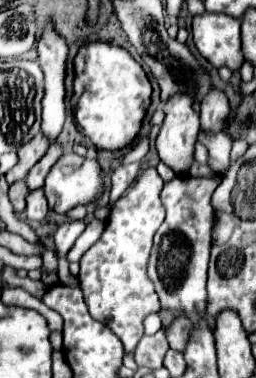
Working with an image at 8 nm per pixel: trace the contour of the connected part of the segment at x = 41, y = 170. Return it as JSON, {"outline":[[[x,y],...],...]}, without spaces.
{"outline":[[[53,142],[53,144],[49,146],[47,154],[31,168],[31,172],[29,172],[27,180],[25,180],[27,186],[29,186],[29,190],[33,190],[33,188],[43,188],[43,182],[45,182],[49,170],[51,170],[51,166],[59,160],[61,154],[63,154],[63,146],[57,144],[57,142]]]}

